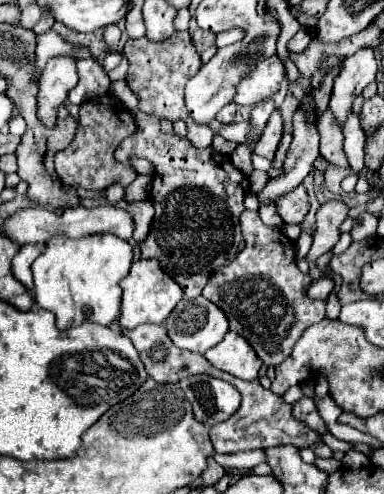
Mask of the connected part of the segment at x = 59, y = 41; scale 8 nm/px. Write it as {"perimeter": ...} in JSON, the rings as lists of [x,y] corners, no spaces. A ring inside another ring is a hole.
{"perimeter":[[[49,30],[45,34],[39,36],[39,48],[37,48],[37,62],[39,62],[39,70],[43,70],[43,66],[47,64],[47,60],[55,54],[71,54],[73,58],[87,58],[89,50],[81,46],[72,46],[67,44],[57,32]]]}

